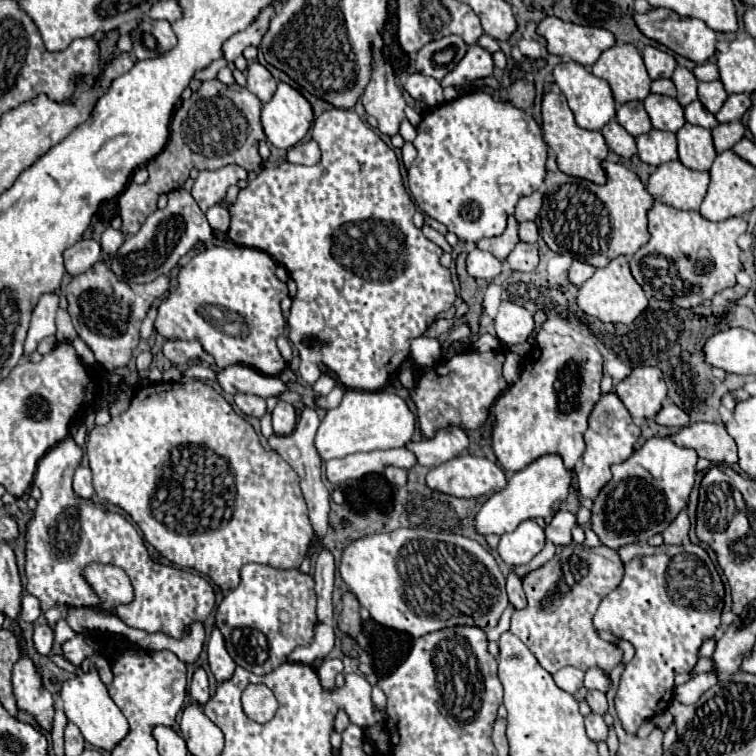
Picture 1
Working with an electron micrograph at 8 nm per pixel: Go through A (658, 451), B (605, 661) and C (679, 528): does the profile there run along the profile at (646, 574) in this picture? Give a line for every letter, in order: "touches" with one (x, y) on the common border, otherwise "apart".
A: touches (632, 543)
B: touches (610, 591)
C: touches (675, 544)

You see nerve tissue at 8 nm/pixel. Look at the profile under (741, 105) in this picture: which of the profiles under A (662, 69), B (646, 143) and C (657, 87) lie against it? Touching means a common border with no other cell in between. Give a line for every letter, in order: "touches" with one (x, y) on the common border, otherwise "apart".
A: apart
B: apart
C: apart

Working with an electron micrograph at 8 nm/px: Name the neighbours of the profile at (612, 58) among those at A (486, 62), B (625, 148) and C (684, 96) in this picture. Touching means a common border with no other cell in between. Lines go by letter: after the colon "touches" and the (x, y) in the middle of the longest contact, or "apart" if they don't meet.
A: apart
B: apart
C: apart

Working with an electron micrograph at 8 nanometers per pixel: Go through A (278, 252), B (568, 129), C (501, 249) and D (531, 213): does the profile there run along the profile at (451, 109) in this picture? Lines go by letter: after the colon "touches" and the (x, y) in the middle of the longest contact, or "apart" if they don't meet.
A: touches (411, 197)
B: touches (544, 139)
C: touches (499, 234)
D: touches (523, 196)

